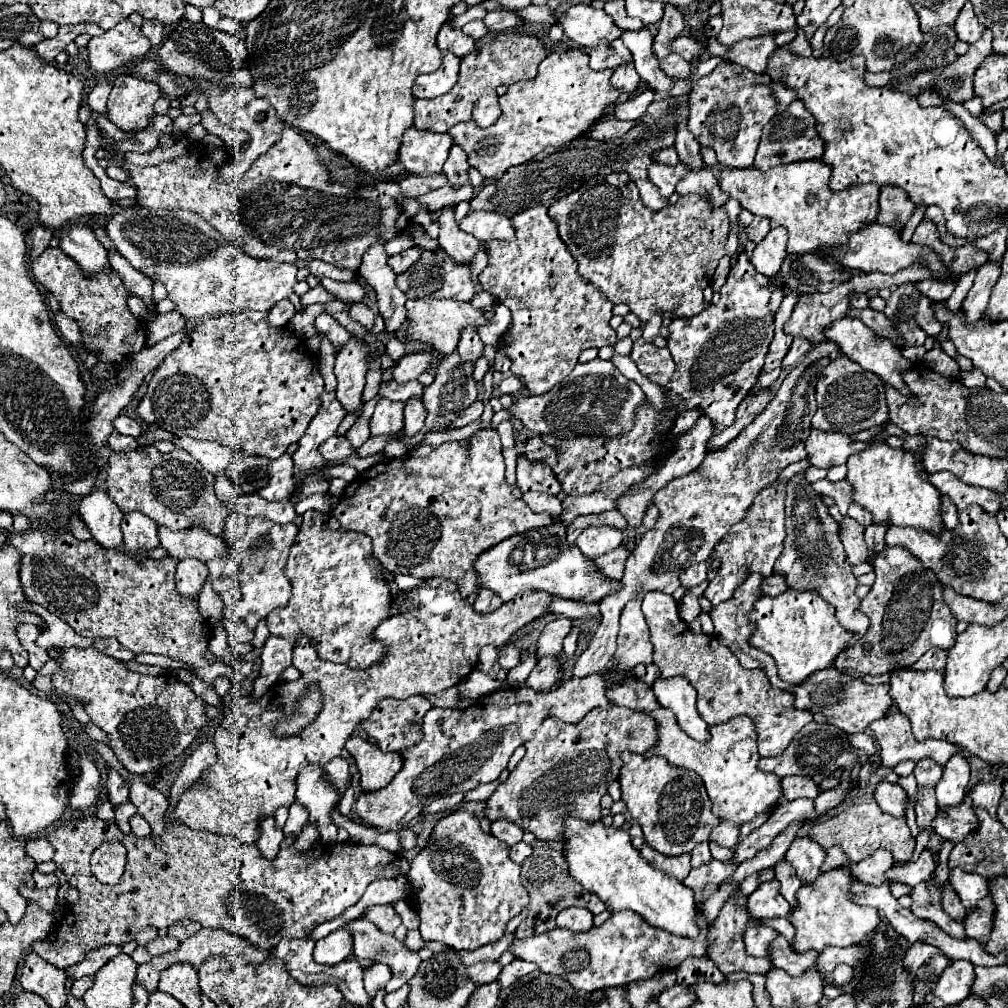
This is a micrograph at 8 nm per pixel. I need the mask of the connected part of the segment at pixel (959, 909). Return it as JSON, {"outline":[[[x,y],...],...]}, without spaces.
{"outline":[[[949,883],[943,885],[943,895],[941,895],[941,897],[943,897],[943,905],[941,905],[943,911],[945,911],[949,917],[953,917],[957,923],[963,923],[967,909],[961,905],[957,893],[953,891],[953,887],[951,887]]]}

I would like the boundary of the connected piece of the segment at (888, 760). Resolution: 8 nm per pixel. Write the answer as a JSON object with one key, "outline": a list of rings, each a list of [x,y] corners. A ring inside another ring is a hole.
{"outline":[[[891,707],[891,711],[887,713],[885,719],[879,719],[879,721],[873,721],[871,725],[871,731],[873,731],[873,737],[877,739],[881,751],[879,751],[879,757],[881,757],[881,765],[883,767],[895,767],[903,761],[921,761],[925,757],[937,761],[937,765],[945,765],[945,761],[949,761],[949,757],[953,757],[953,753],[961,753],[961,749],[957,745],[949,745],[949,741],[937,741],[937,739],[927,739],[927,741],[917,741],[911,733],[911,725],[909,725],[909,719],[901,715],[901,711],[897,711],[897,707]]]}

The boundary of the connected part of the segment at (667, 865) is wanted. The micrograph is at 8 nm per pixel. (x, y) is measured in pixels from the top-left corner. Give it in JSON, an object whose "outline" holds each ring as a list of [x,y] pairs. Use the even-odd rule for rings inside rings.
{"outline":[[[649,845],[641,847],[641,855],[659,871],[663,871],[669,877],[677,877],[677,881],[683,881],[689,875],[689,855],[677,855],[677,857],[665,857],[661,853],[657,853],[655,849],[651,849]]]}

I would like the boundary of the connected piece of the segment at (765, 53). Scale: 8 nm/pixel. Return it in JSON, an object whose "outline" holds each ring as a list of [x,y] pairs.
{"outline":[[[759,35],[759,37],[751,37],[735,43],[733,49],[723,55],[723,59],[739,63],[749,71],[763,73],[767,69],[769,55],[773,55],[775,49],[777,45],[773,41],[773,35]]]}

